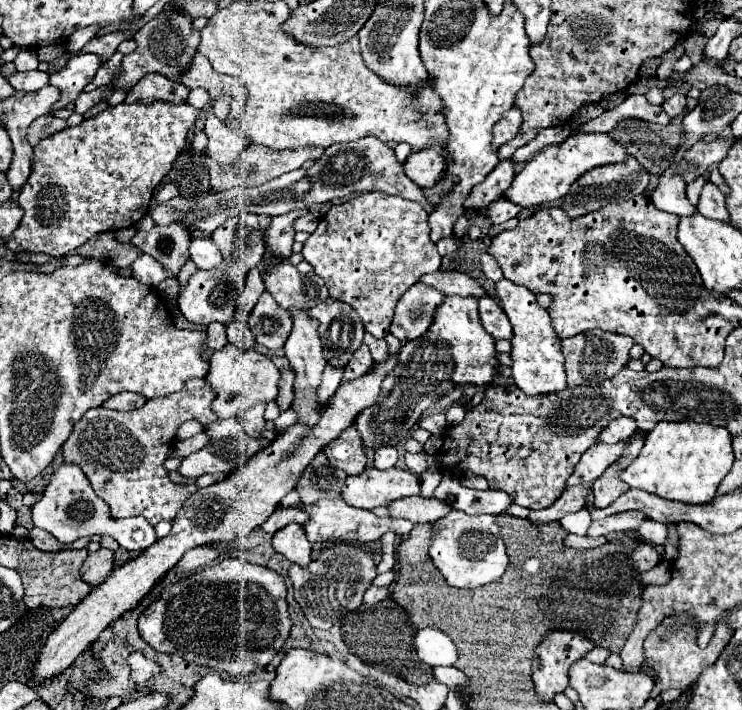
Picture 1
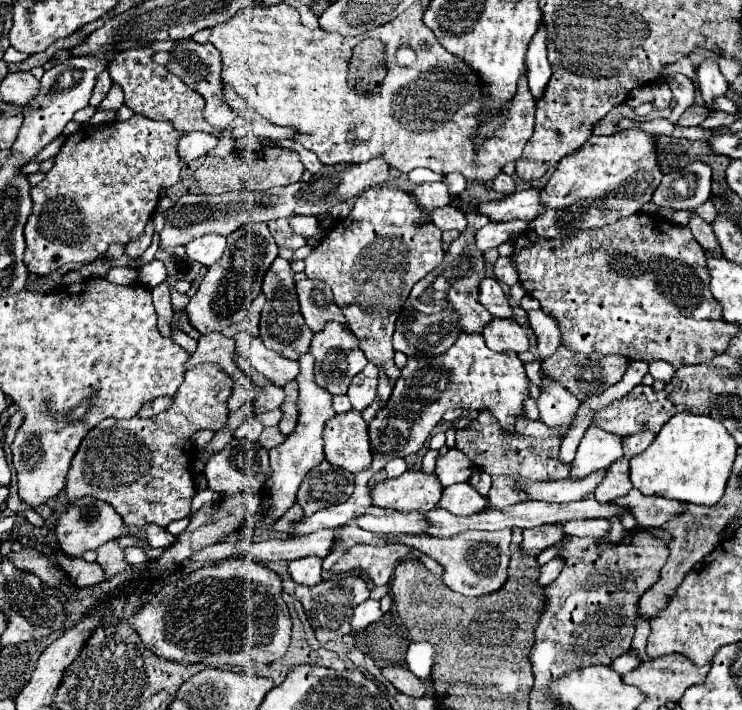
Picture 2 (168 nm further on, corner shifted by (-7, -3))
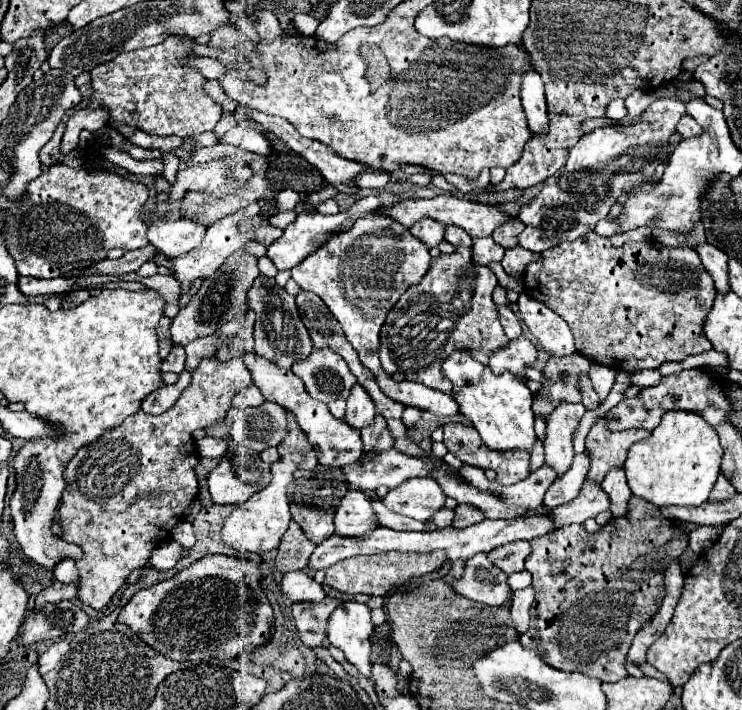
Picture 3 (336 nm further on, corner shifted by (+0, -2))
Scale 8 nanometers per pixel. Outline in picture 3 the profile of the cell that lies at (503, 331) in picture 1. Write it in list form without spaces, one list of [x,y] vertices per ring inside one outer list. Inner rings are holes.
[[[525,336],[517,338],[515,342],[507,344],[507,350],[499,350],[499,354],[491,356],[489,368],[493,374],[503,374],[503,372],[511,372],[517,376],[519,382],[527,382],[525,378],[525,370],[529,366],[533,366],[533,362],[537,360],[537,350],[531,344],[531,340],[527,340]]]

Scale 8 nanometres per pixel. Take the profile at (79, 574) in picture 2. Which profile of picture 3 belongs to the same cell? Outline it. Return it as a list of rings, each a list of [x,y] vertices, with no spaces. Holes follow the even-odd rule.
[[[53,582],[45,592],[41,592],[35,598],[35,610],[43,610],[47,604],[59,604],[61,600],[75,600],[77,598],[77,588],[67,586],[61,582]]]

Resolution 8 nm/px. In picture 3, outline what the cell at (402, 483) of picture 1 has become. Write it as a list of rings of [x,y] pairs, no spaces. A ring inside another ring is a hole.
[[[425,476],[425,478],[411,478],[397,488],[389,490],[389,494],[381,500],[389,510],[427,522],[433,512],[445,506],[445,494],[441,486]]]

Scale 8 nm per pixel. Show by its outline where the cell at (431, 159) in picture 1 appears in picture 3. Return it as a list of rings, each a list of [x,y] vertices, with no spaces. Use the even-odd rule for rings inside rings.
[[[425,218],[423,222],[419,222],[419,226],[413,226],[409,232],[417,240],[421,240],[427,248],[439,246],[439,242],[445,240],[445,226],[439,226],[439,222],[431,222],[429,218]]]

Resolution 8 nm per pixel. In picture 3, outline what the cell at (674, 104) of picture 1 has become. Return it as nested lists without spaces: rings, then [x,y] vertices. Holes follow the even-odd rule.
[[[685,114],[685,116],[679,120],[677,132],[681,134],[681,138],[693,138],[693,136],[699,136],[703,130],[701,130],[701,126],[699,126],[689,114]]]

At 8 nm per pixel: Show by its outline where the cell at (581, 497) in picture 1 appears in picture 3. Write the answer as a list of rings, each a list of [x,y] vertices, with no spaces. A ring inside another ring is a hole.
[[[509,542],[507,546],[499,546],[489,552],[489,560],[503,570],[505,574],[525,570],[525,558],[531,552],[529,542]]]

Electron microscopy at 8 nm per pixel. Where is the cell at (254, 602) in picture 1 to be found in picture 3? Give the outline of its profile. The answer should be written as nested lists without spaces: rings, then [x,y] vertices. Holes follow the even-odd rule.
[[[211,554],[189,568],[177,572],[173,578],[163,580],[147,590],[139,590],[119,612],[117,618],[121,624],[127,624],[143,642],[155,648],[159,654],[169,656],[171,660],[211,660],[219,658],[225,662],[235,660],[243,650],[253,650],[263,646],[271,634],[273,610],[267,602],[267,596],[259,584],[259,568],[251,562],[239,558]]]

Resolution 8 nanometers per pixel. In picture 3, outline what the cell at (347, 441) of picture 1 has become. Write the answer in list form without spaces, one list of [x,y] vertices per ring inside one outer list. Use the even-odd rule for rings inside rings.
[[[245,354],[243,360],[245,360],[247,368],[251,370],[253,382],[261,390],[261,394],[267,400],[277,402],[279,406],[283,406],[285,410],[289,410],[289,412],[295,414],[299,428],[307,434],[311,446],[317,452],[319,464],[341,468],[341,466],[357,462],[361,458],[361,454],[363,454],[363,442],[361,442],[359,432],[353,430],[351,426],[347,426],[345,420],[337,420],[335,416],[331,416],[329,410],[327,410],[327,404],[313,400],[307,394],[307,390],[303,386],[303,380],[299,376],[295,376],[291,370],[285,370],[285,368],[279,368],[279,366],[271,364],[269,360],[265,360],[265,358],[257,356],[257,354]]]

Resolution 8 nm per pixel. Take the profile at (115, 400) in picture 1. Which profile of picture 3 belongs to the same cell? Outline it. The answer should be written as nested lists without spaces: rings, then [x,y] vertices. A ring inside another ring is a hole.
[[[181,372],[179,374],[179,382],[173,384],[173,386],[161,386],[161,390],[155,390],[151,392],[143,404],[141,404],[141,410],[147,412],[147,414],[163,414],[165,410],[169,410],[177,398],[181,396],[181,392],[191,384],[191,372]]]

